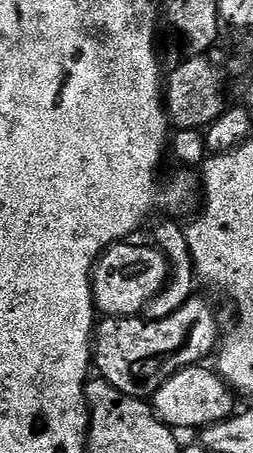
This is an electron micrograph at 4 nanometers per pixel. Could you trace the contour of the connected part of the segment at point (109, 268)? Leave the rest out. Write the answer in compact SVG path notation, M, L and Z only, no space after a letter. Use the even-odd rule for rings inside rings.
M135 242L114 244L95 261L95 270L91 273L91 293L96 309L104 317L139 316L147 303L167 285L169 269L163 253L154 246L142 248L131 243Z

